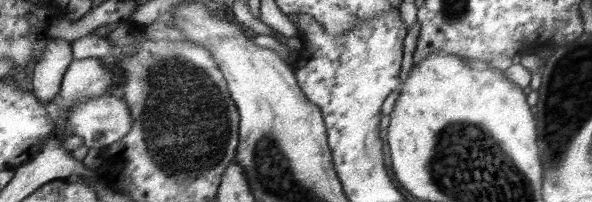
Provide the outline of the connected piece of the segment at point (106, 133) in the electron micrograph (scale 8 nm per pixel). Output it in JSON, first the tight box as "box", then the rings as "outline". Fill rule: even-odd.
{"box":[67,94,133,147],"outline":[[[111,94],[82,98],[81,103],[69,111],[67,126],[73,134],[81,136],[85,146],[107,147],[123,139],[133,126],[126,99]]]}

